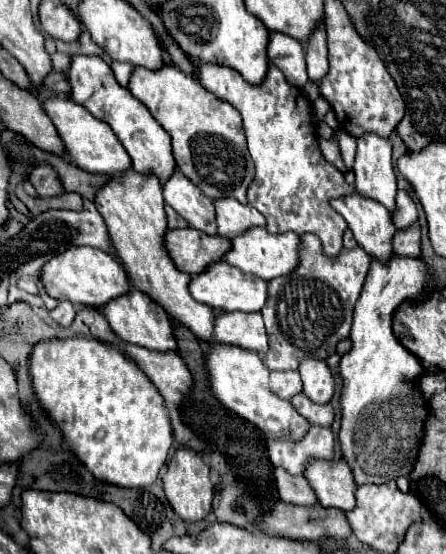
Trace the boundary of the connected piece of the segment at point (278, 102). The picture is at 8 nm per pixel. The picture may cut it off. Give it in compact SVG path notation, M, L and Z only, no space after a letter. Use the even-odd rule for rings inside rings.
M219 64L199 66L197 78L209 92L233 104L243 116L249 154L255 162L255 180L247 198L249 204L267 218L267 230L273 234L289 230L297 234L311 232L321 238L325 254L339 254L347 222L329 206L329 200L333 196L353 194L353 186L345 184L343 174L323 158L309 114L311 104L301 90L293 88L283 72L273 64L259 86L249 86L239 72Z

